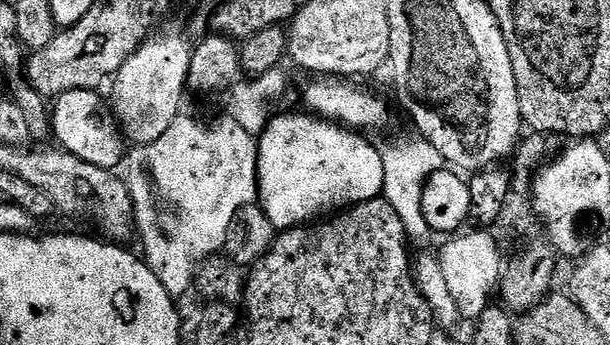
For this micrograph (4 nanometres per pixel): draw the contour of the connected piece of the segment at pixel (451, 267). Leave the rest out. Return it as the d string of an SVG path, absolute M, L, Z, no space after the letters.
M477 231L481 233L465 233L454 236L439 252L439 260L443 271L443 276L447 279L448 290L458 304L462 318L466 322L476 322L478 317L483 315L483 311L488 309L491 298L498 288L503 276L503 260L501 261L501 249L497 246L497 241L492 237L492 232Z

